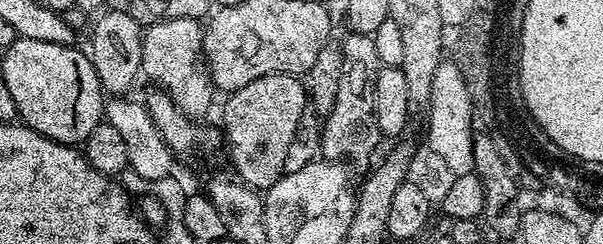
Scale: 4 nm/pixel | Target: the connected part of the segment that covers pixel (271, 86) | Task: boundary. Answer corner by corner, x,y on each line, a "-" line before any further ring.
267,75
258,77
258,81
250,81
250,85
242,85
242,89
231,92
224,103
224,139
228,142
228,155
232,158
235,178
250,187
267,189
273,187
285,174
286,152
290,149
290,141
294,138
294,129
298,129
298,121
302,121
302,113
309,106
310,100
306,87
295,75

